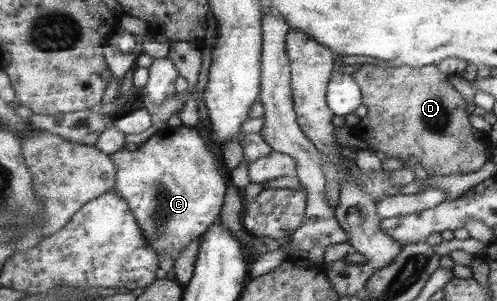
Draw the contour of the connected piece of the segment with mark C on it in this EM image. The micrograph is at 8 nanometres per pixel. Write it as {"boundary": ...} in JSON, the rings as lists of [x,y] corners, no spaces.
{"boundary":[[[166,126],[134,151],[121,148],[108,157],[115,164],[115,186],[111,190],[127,202],[158,260],[163,254],[174,260],[180,249],[217,220],[226,192],[226,171],[194,127]]]}

